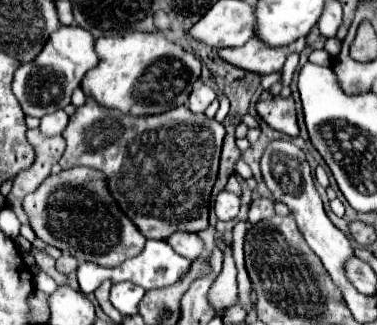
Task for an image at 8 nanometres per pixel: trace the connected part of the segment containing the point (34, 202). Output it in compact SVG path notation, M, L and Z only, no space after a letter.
M72 167L50 175L34 193L24 197L22 205L36 237L46 245L68 251L76 259L116 267L144 249L146 237L120 211L106 187L106 177L96 169Z

